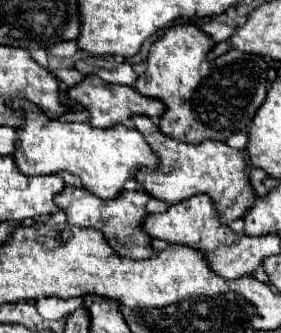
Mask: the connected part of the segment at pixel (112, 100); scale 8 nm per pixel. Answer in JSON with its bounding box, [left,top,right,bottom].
[66,76,164,128]

